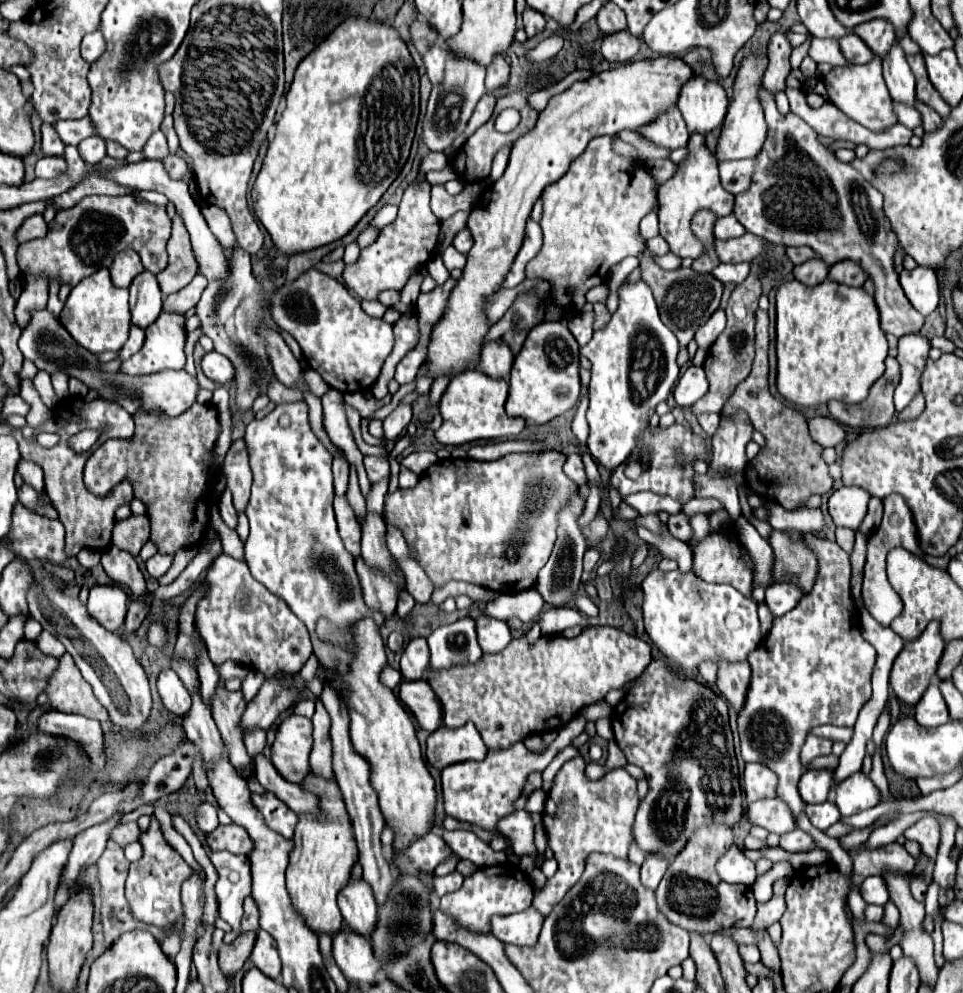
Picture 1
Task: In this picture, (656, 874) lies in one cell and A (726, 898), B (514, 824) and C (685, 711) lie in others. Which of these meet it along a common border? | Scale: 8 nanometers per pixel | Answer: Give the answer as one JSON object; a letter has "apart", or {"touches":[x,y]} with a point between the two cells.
{"A":{"touches":[662,876]},"B":"apart","C":{"touches":[659,856]}}

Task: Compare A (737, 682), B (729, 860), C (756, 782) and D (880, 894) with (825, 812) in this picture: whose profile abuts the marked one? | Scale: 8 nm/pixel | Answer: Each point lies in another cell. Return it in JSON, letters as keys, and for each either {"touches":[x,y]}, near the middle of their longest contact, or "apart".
{"A":"apart","B":"apart","C":"apart","D":"apart"}

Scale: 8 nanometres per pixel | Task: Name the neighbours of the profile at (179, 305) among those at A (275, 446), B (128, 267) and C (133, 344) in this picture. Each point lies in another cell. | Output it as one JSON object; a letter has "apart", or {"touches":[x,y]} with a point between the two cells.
{"A":"apart","B":"apart","C":"apart"}

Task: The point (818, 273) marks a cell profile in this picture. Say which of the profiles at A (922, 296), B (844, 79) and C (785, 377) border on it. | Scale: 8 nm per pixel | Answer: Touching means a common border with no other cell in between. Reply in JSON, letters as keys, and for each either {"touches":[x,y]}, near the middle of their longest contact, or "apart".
{"A":"apart","B":"apart","C":{"touches":[805,283]}}

